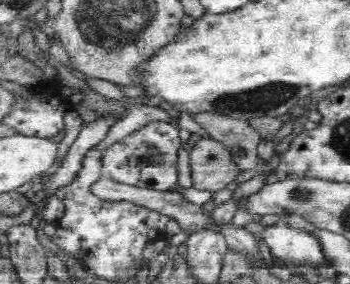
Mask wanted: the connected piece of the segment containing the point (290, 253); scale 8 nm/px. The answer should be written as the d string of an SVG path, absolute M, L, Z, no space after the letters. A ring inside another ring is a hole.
M278 222L265 227L260 236L281 265L285 263L284 260L293 260L297 265L308 268L327 264L325 250L314 231Z

